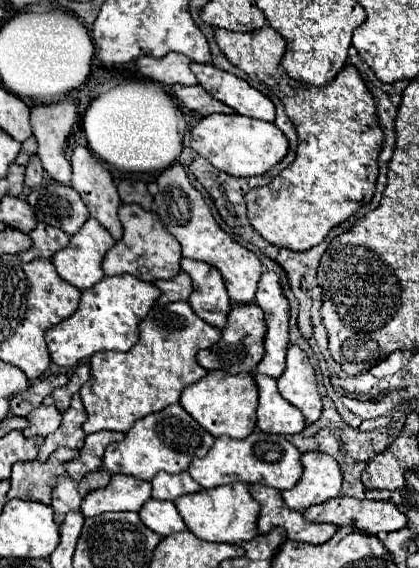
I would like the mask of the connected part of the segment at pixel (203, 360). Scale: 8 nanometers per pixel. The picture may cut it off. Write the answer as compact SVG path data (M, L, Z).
M255 303L233 305L227 315L227 325L223 329L221 341L205 351L199 351L197 361L207 371L225 371L229 375L237 375L243 371L255 371L259 361L265 357L265 343L263 343L265 331L267 331L267 325L265 325L263 311L259 305Z

